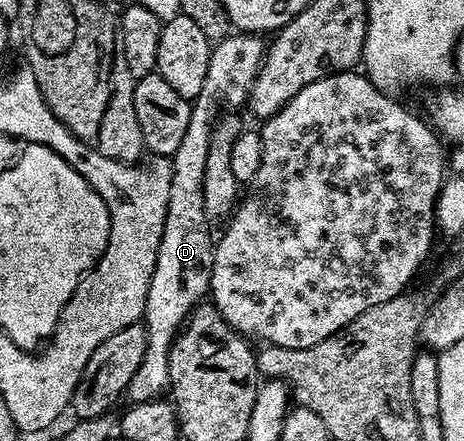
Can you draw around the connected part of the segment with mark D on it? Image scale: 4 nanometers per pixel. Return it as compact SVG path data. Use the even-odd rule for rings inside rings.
M241 31L225 37L211 48L204 91L200 91L200 95L194 98L190 106L188 131L184 131L180 147L176 147L173 157L169 158L172 183L168 189L168 211L156 255L156 267L148 283L144 314L148 351L144 351L144 363L140 363L132 383L128 383L124 394L127 402L139 405L145 401L156 401L167 392L172 343L182 332L194 308L207 300L216 244L215 234L210 234L211 218L204 211L204 163L208 163L210 154L210 132L223 112L224 105L247 104L263 56L263 38Z

